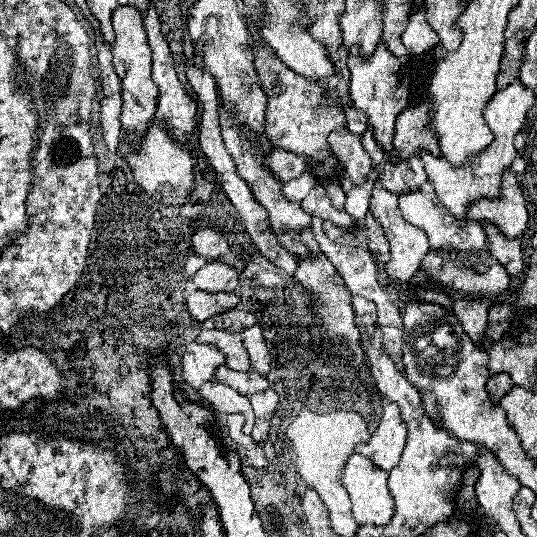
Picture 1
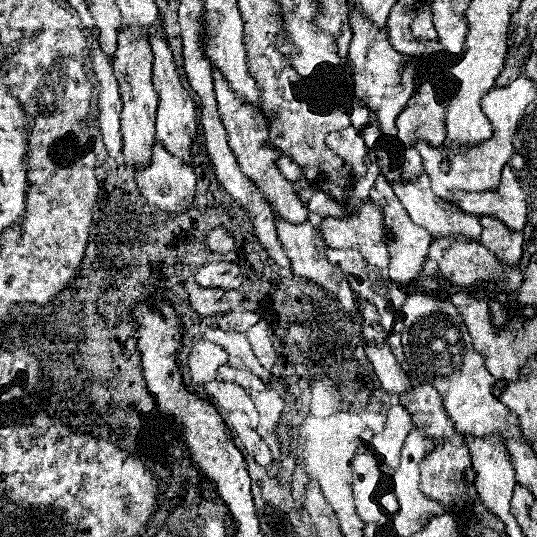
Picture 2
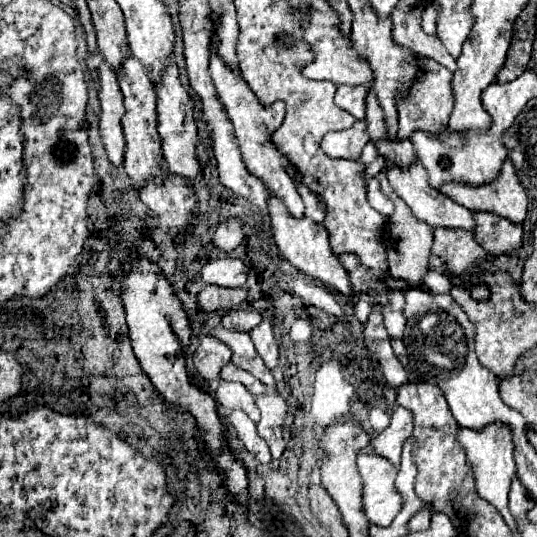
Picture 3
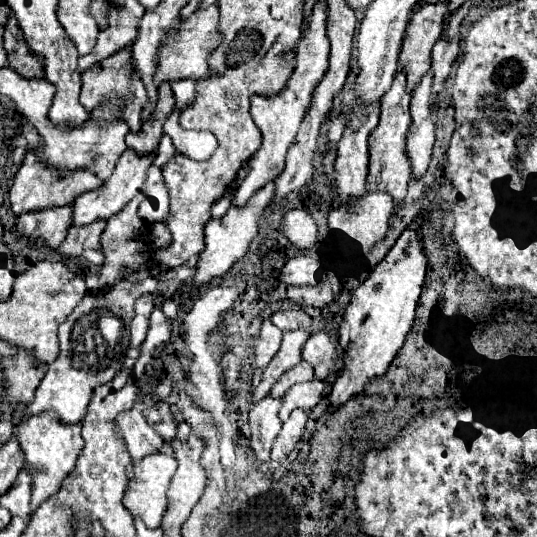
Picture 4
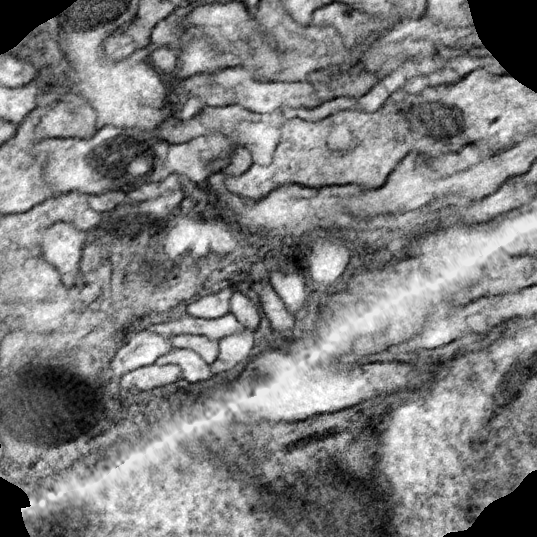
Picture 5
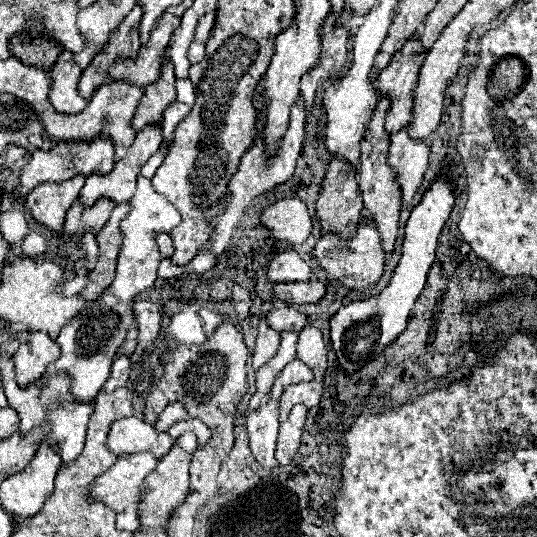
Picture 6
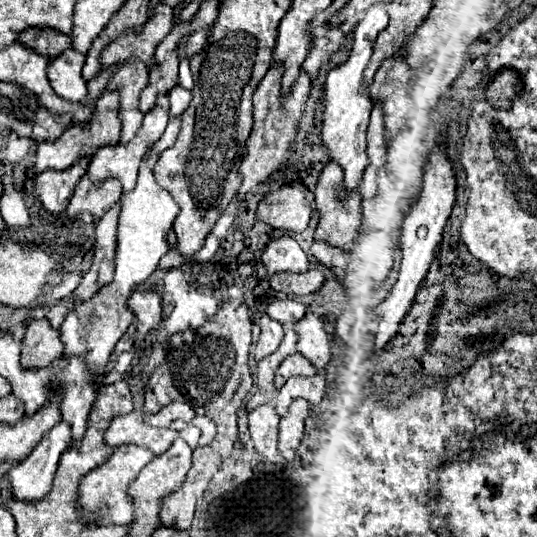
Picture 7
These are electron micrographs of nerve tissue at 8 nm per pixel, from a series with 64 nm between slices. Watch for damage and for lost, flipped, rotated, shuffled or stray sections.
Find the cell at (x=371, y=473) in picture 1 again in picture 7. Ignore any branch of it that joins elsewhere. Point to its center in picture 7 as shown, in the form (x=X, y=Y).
(x=103, y=501)

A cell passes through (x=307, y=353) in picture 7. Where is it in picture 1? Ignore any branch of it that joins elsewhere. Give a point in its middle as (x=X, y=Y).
(x=200, y=362)

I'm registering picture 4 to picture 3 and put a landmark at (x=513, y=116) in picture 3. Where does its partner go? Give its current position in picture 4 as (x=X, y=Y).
(x=23, y=116)

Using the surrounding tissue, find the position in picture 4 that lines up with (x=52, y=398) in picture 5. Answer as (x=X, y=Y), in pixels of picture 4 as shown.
(x=253, y=528)

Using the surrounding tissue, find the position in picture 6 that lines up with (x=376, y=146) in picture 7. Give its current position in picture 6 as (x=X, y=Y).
(x=372, y=154)

